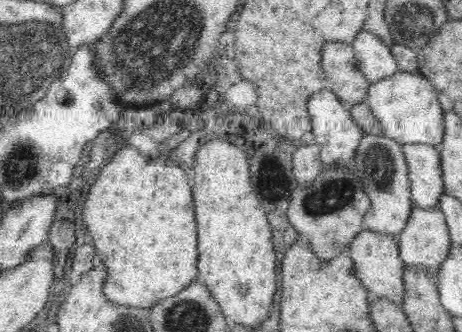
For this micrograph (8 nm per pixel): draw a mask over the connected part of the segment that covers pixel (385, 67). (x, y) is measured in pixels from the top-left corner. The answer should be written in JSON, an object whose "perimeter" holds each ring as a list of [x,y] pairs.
{"perimeter":[[[361,29],[351,45],[356,65],[370,83],[399,71],[389,44],[379,34]]]}

